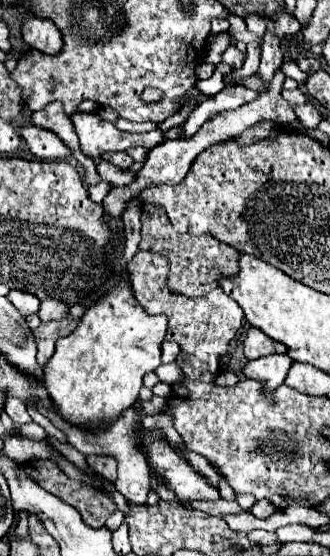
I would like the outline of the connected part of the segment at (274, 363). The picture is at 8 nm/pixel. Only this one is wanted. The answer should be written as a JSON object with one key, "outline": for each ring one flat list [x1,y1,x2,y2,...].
{"outline":[[270,355,270,357,248,361,244,365,242,373,248,379,260,381,262,391,266,391,264,395,274,395,276,387,280,387,284,383,290,365,292,365,292,361,288,355]]}

